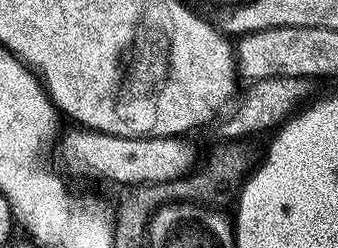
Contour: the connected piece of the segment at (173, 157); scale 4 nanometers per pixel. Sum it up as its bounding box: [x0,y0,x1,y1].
[60,127,197,185]

